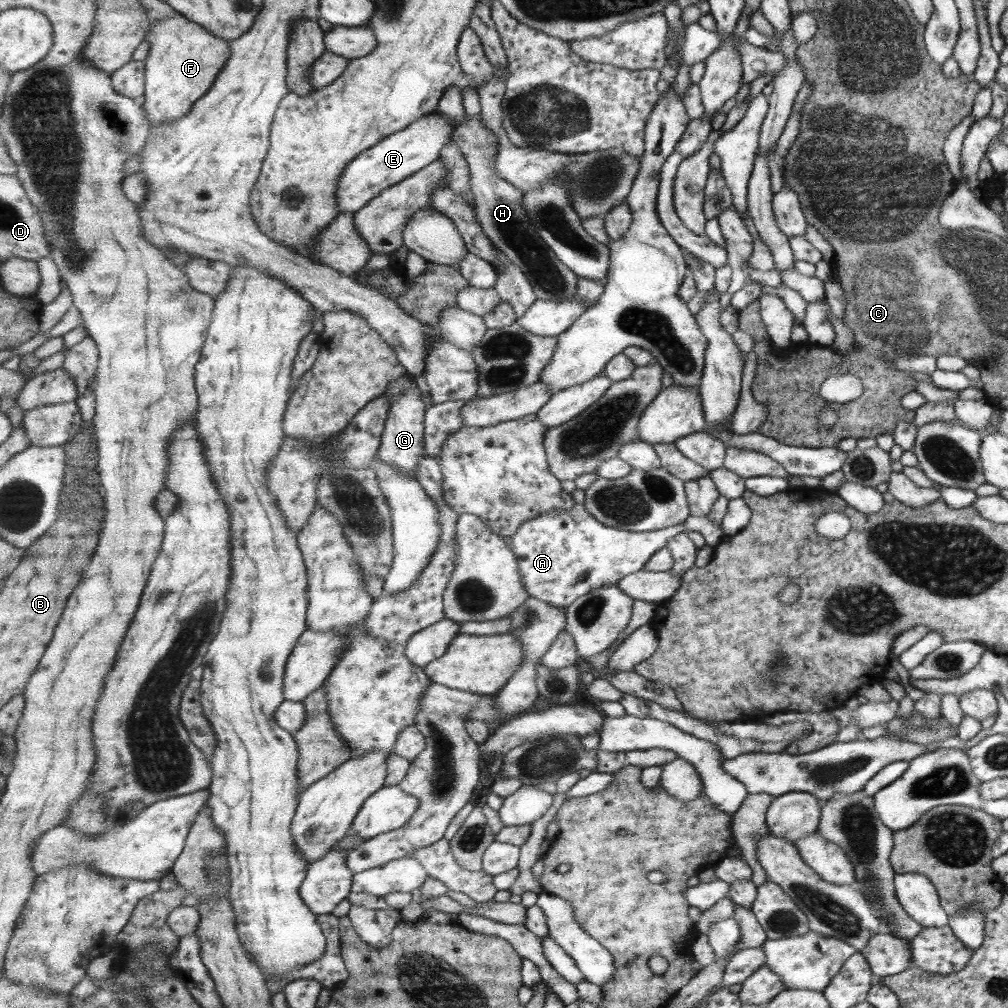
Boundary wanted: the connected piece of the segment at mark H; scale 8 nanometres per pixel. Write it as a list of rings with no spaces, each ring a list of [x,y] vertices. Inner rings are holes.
[[[481,115],[465,119],[454,127],[454,141],[462,148],[469,163],[471,190],[479,222],[487,237],[500,248],[521,270],[533,285],[539,299],[566,301],[576,297],[579,276],[563,264],[554,250],[532,226],[532,220],[523,204],[524,192],[505,180],[497,170],[498,138],[483,122]]]

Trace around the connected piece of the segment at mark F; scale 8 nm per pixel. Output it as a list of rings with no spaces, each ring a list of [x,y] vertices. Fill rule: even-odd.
[[[181,14],[150,23],[146,39],[151,50],[145,60],[144,110],[150,116],[152,126],[158,127],[168,120],[183,118],[214,87],[215,79],[230,59],[231,40],[215,36],[211,30]]]

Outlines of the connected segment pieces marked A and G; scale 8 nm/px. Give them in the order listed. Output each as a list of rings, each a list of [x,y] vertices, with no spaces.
[[[575,503],[573,510],[555,510],[528,520],[511,538],[530,596],[566,609],[589,591],[617,585],[628,575],[642,571],[657,551],[682,532],[686,532],[683,523],[649,532],[613,528],[597,520],[584,504]]]
[[[404,374],[396,378],[385,392],[390,396],[392,405],[387,417],[386,427],[382,436],[382,447],[377,459],[399,467],[405,475],[417,478],[419,461],[426,454],[426,410],[428,406],[422,399],[421,388],[418,387],[413,374]]]

